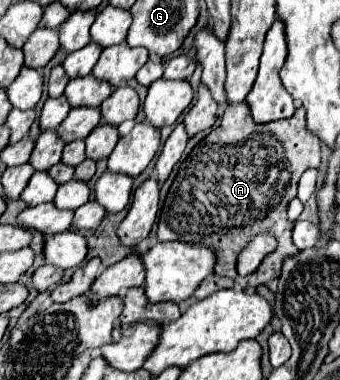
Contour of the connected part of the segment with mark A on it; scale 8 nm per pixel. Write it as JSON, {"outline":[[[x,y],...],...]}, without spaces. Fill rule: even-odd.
{"outline":[[[246,101],[238,105],[228,105],[220,125],[212,129],[192,151],[190,157],[182,161],[170,191],[164,199],[160,221],[158,221],[158,239],[160,241],[188,241],[188,243],[206,243],[218,249],[218,263],[216,273],[234,279],[240,287],[258,287],[262,283],[272,281],[278,277],[284,257],[296,255],[298,249],[292,241],[292,223],[286,219],[286,205],[290,199],[296,197],[296,187],[300,175],[320,165],[320,141],[312,137],[312,133],[306,131],[306,113],[304,107],[298,107],[296,113],[290,119],[278,119],[270,123],[256,123],[252,119],[250,107]],[[260,233],[268,233],[278,241],[278,247],[274,253],[266,255],[260,263],[260,267],[250,275],[240,275],[236,271],[238,255],[242,249]]]}

